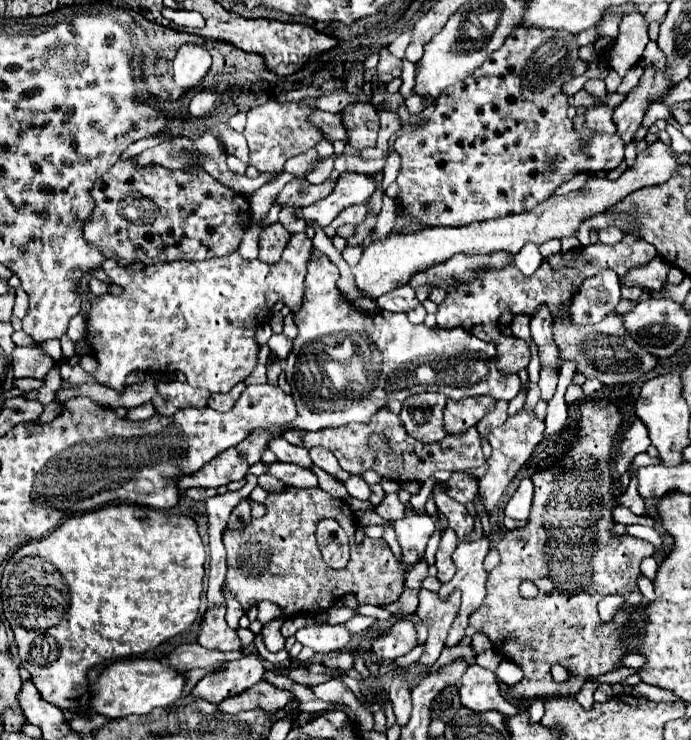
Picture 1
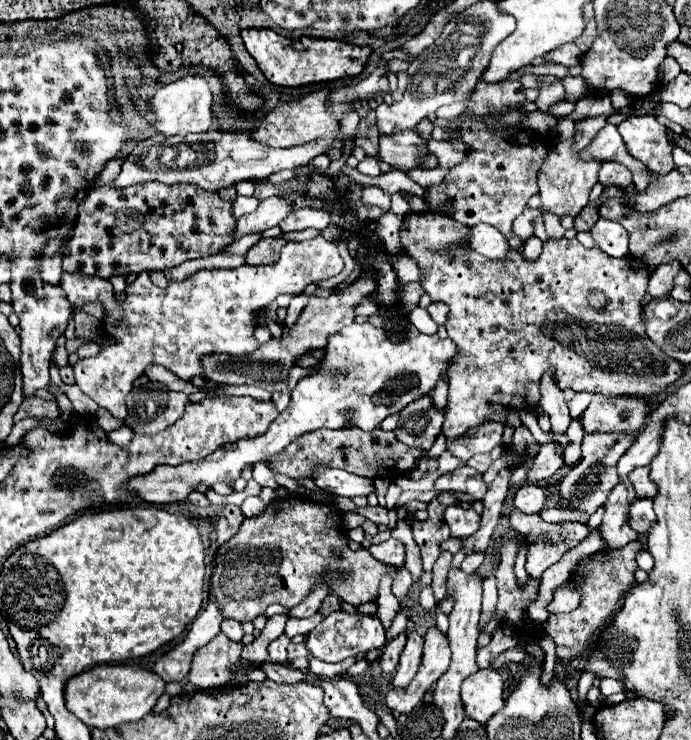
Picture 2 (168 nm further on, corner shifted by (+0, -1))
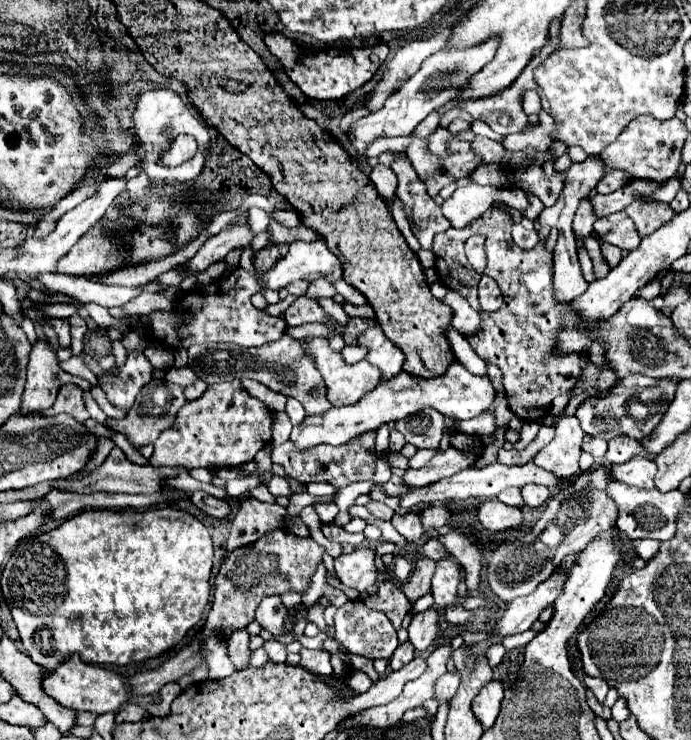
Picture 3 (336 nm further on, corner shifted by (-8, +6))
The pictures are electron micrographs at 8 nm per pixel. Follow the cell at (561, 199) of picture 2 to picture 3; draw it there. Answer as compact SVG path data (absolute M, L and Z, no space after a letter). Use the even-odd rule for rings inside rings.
M586 195L586 197L580 199L580 205L578 205L576 215L574 215L574 223L572 223L572 225L574 225L576 235L578 235L580 239L588 237L588 235L592 233L594 221L596 221L596 213L594 213L594 209L592 209L590 195Z

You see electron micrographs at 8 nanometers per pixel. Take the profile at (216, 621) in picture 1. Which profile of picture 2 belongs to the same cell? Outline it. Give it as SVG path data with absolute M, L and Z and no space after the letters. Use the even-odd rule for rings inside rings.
M218 634L210 644L200 648L188 674L190 684L198 688L220 688L232 680L230 668L240 660L242 642L232 642Z

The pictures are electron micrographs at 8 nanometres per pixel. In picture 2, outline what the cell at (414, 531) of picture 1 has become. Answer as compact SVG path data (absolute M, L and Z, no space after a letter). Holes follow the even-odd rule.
M390 538L390 540L382 542L382 544L370 546L368 550L370 550L370 554L372 554L376 560L380 560L380 562L384 562L384 564L402 566L402 562L404 562L404 546L402 546L402 542L398 542L396 538Z

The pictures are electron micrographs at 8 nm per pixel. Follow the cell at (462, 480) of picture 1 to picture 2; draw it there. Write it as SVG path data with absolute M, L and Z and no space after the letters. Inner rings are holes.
M442 494L434 502L428 504L428 518L426 520L416 520L414 514L410 514L410 524L412 524L412 534L414 540L420 548L422 554L422 568L424 572L430 572L436 558L440 556L440 544L450 538L450 530L444 524L444 510L458 500L452 494Z

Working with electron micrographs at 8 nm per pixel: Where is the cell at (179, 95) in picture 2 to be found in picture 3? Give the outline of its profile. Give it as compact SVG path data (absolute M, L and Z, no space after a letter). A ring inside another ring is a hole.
M164 87L164 89L154 89L154 91L146 91L140 95L138 99L138 105L136 105L136 111L132 115L134 119L134 133L136 133L136 143L138 147L146 149L146 155L141 161L142 170L151 179L151 182L160 183L162 180L176 181L179 183L186 183L196 179L204 167L204 157L208 153L208 141L210 141L210 135L208 135L208 127L204 125L204 121L200 117L196 117L192 113L192 109L188 105L182 103L180 95L170 89L170 87ZM180 133L188 133L188 135L194 135L196 141L198 141L198 147L200 151L196 153L194 159L178 165L178 167L158 167L156 165L156 159L160 155L160 151L164 151L168 147L168 143L180 135Z

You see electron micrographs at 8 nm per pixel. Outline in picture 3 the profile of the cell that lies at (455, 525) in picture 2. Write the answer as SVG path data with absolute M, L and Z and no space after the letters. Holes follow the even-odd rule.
M498 499L480 503L476 507L476 517L488 531L506 531L518 527L522 523L522 515L518 507L510 507Z

